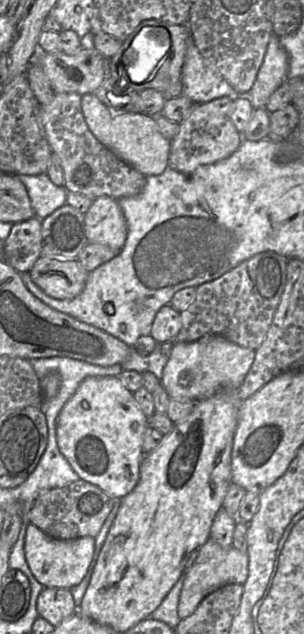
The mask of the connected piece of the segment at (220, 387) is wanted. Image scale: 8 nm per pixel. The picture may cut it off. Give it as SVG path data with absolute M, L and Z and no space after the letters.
M216 334L206 335L194 342L175 342L160 383L170 399L176 400L198 402L220 392L236 392L250 370L254 357L253 349Z

